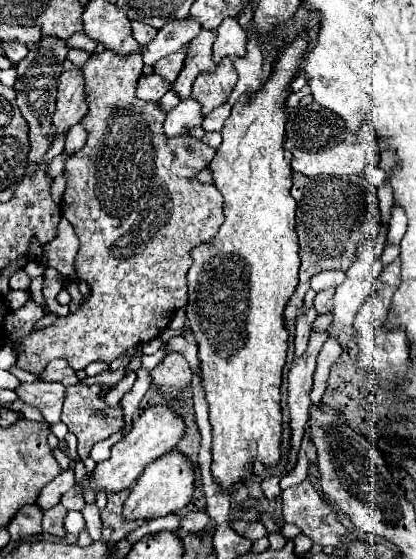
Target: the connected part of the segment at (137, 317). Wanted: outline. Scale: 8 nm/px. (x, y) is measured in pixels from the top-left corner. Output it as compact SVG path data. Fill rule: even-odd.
M105 49L103 53L91 53L89 61L81 67L83 71L83 79L85 79L85 101L89 105L89 113L81 119L81 127L89 133L87 143L81 151L77 151L73 157L69 157L65 161L65 177L67 177L67 189L63 193L63 215L65 219L73 225L77 237L79 237L79 251L75 257L75 273L79 279L87 281L91 293L79 306L79 308L67 315L67 317L59 317L49 327L43 327L39 331L35 331L35 335L29 335L29 339L21 339L23 343L23 353L17 357L17 365L25 371L31 373L41 373L49 361L53 359L65 359L69 361L69 365L73 369L83 369L85 365L93 363L93 361L103 361L103 363L111 363L115 361L125 349L131 347L139 347L155 337L159 337L171 323L173 313L181 307L185 307L187 303L187 271L191 267L191 259L189 259L189 251L205 241L209 241L215 233L217 227L221 227L221 193L213 187L213 185L203 185L197 175L199 171L203 171L207 167L207 163L215 157L215 151L205 145L201 139L195 139L191 135L179 135L179 137L167 137L163 131L163 121L165 121L165 111L161 109L159 103L145 103L141 99L135 97L135 81L139 79L141 71L143 71L143 53L127 53L127 55L119 55L111 49Z

